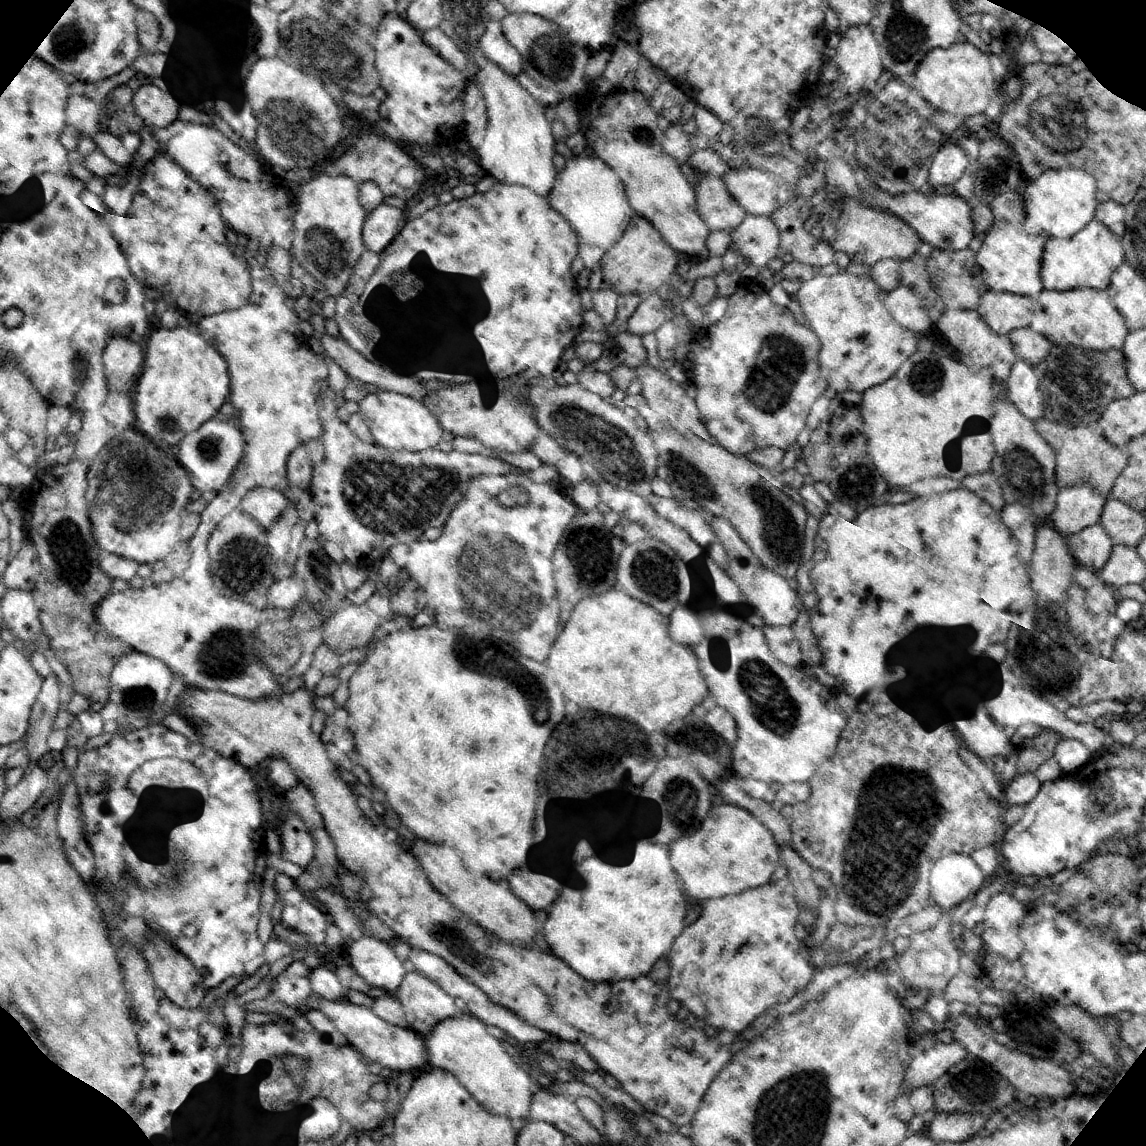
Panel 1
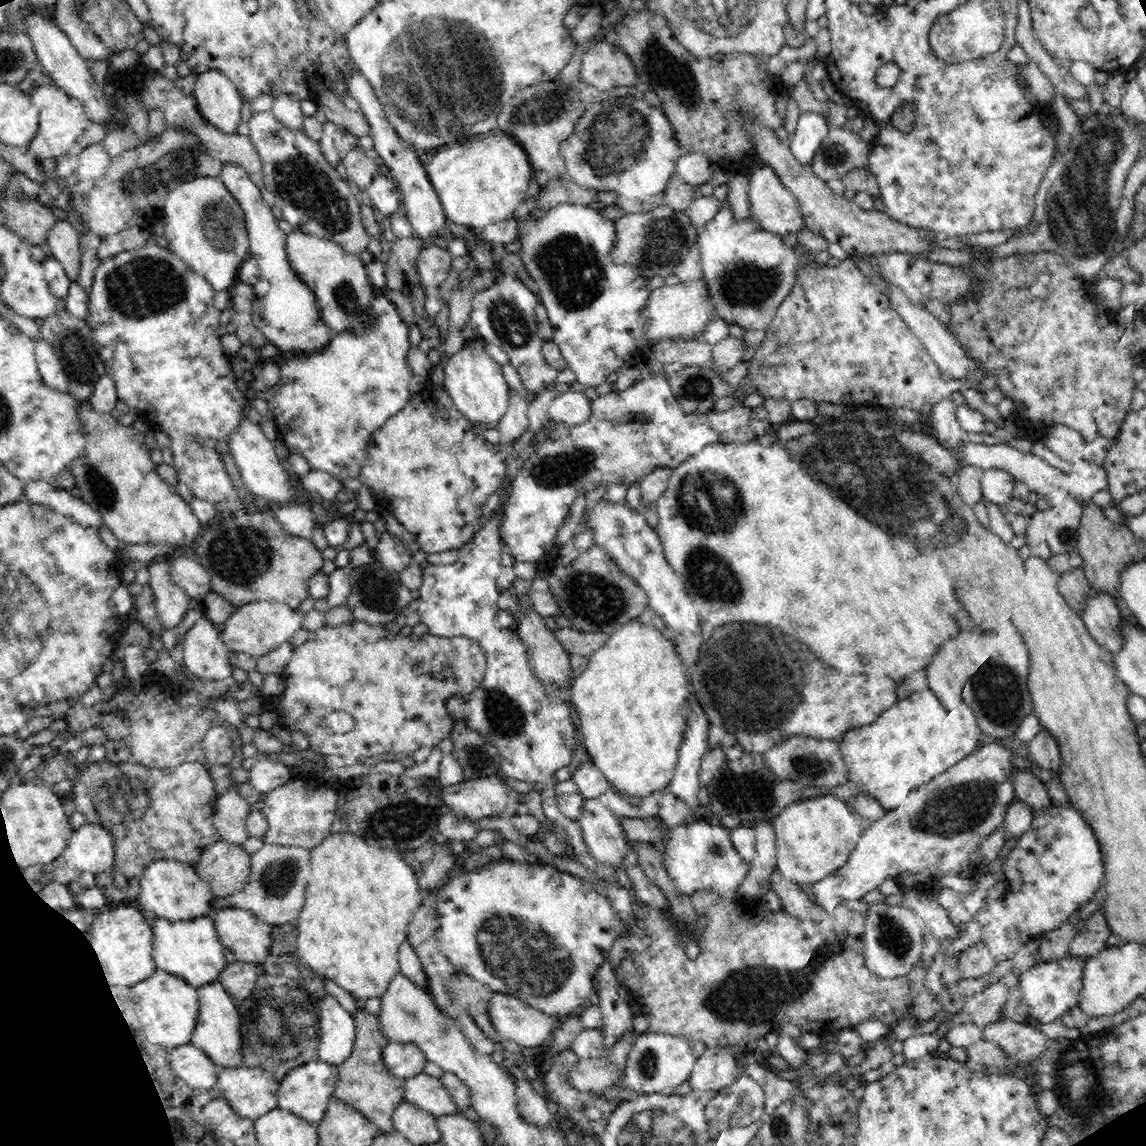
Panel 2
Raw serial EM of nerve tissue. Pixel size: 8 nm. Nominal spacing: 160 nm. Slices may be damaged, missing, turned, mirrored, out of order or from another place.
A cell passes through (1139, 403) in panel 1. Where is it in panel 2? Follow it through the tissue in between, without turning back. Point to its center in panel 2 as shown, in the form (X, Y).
(306, 1091)

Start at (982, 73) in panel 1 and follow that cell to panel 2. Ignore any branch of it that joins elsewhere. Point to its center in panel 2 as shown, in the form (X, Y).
(31, 828)

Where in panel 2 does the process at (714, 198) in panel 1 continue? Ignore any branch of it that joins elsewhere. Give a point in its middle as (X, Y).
(205, 655)

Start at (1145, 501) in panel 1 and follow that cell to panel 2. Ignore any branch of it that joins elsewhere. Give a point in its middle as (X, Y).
(344, 1128)

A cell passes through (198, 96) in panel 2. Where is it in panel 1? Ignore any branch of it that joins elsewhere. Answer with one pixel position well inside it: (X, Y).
(156, 107)

